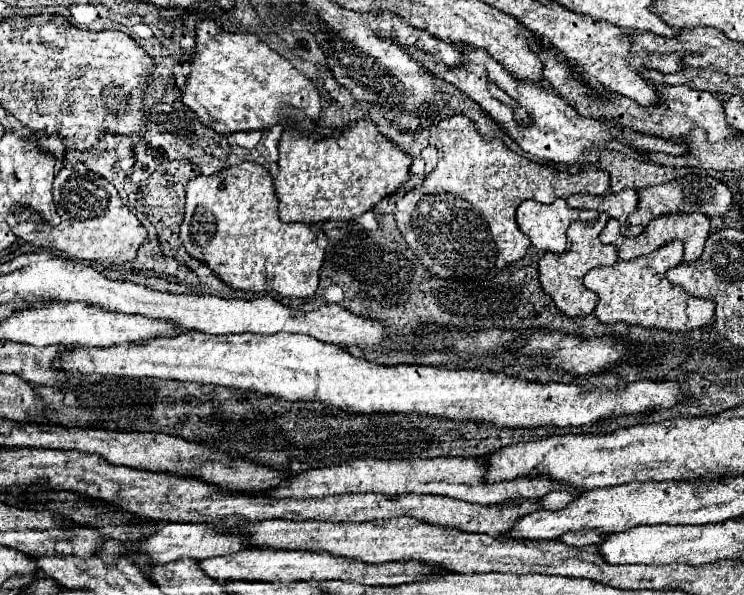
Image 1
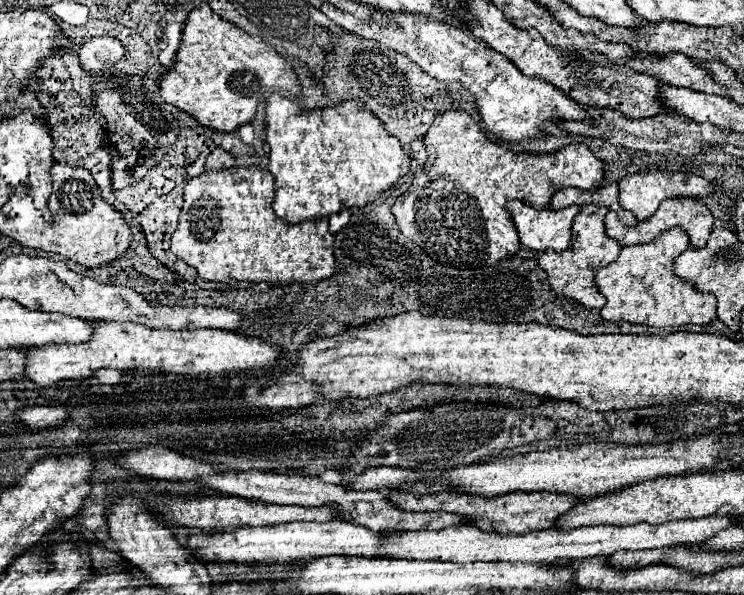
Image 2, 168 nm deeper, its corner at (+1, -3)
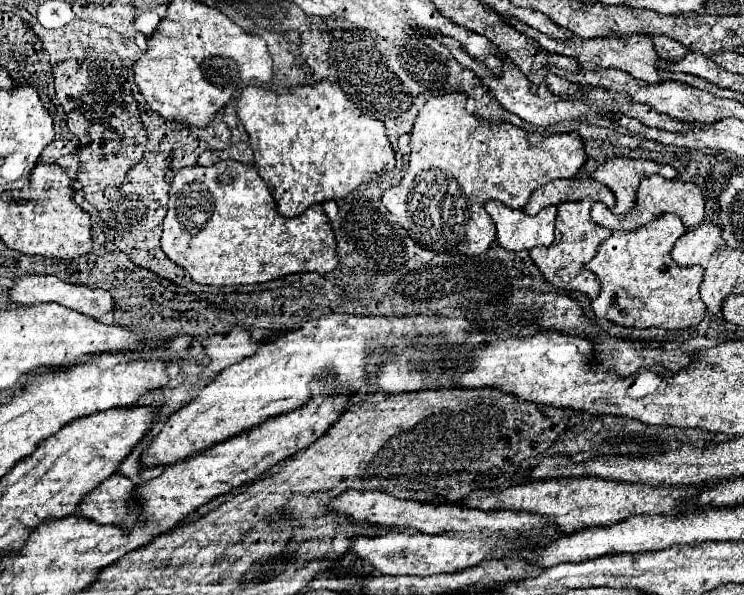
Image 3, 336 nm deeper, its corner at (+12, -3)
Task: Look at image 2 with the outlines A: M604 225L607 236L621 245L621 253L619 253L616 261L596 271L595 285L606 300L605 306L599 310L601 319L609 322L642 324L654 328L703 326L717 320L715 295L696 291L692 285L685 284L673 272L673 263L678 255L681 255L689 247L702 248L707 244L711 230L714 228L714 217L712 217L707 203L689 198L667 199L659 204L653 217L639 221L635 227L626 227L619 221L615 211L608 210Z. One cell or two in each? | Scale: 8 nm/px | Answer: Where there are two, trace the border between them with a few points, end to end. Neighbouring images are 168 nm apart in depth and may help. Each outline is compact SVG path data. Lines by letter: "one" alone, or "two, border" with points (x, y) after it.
A: two, border (690, 246), (686, 234), (678, 226), (672, 226), (649, 242), (629, 244), (621, 248)

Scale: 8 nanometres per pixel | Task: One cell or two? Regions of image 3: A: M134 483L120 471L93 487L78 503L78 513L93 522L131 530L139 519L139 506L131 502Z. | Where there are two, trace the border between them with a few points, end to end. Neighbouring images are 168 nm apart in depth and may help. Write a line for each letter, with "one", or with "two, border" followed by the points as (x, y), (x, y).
A: one

